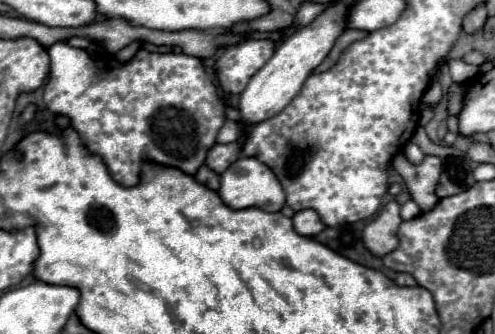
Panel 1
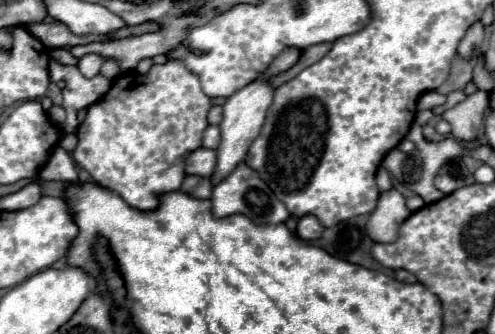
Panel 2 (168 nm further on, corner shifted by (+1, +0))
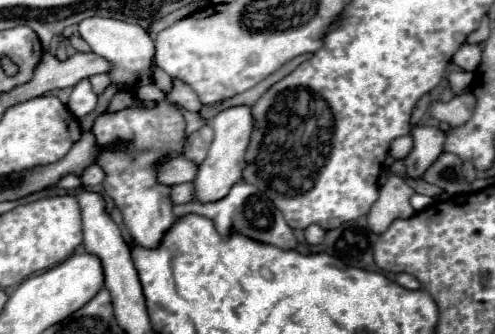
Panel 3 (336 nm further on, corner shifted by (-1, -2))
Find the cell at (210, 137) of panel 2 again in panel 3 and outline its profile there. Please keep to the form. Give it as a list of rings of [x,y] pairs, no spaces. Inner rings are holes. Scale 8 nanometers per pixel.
[[[208,124],[202,126],[200,130],[196,130],[194,134],[188,136],[188,144],[186,144],[186,150],[182,154],[186,158],[190,158],[190,160],[194,160],[194,162],[200,164],[206,158],[206,154],[208,154],[208,148],[212,144],[212,138],[214,138],[212,128]]]

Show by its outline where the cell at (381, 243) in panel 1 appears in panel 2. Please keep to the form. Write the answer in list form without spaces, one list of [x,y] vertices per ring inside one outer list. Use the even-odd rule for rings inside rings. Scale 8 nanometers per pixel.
[[[394,188],[386,190],[380,194],[378,206],[366,222],[366,232],[374,242],[392,242],[408,216],[410,210],[406,208],[406,198]]]

